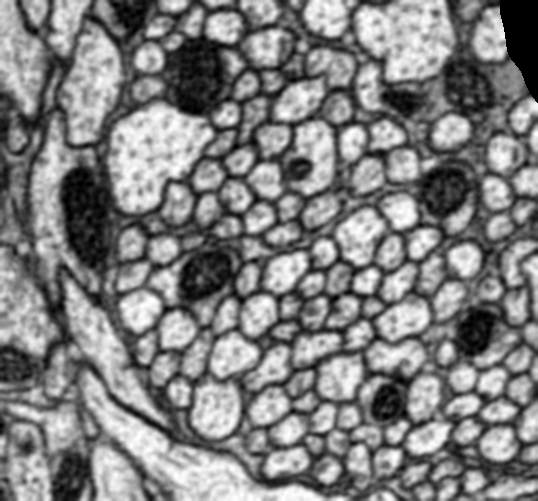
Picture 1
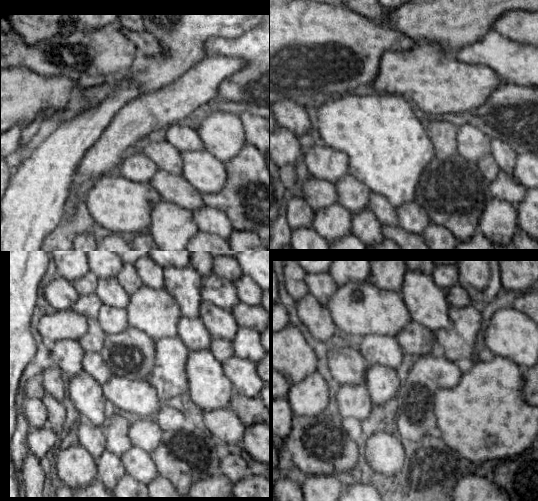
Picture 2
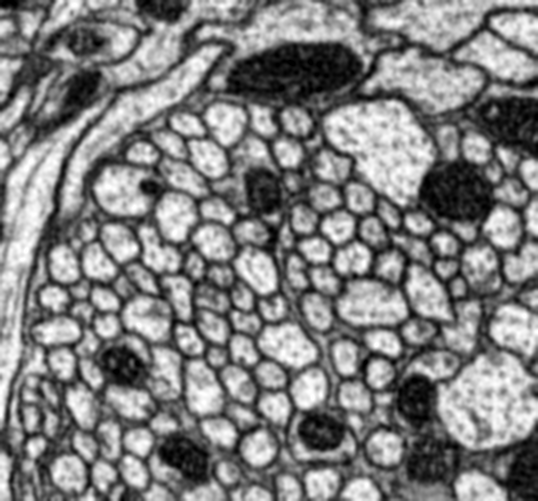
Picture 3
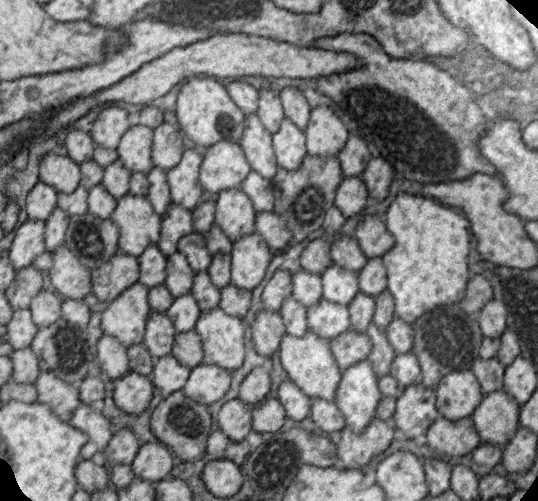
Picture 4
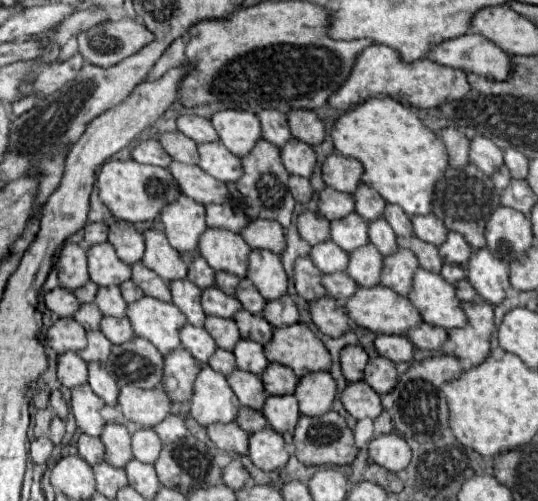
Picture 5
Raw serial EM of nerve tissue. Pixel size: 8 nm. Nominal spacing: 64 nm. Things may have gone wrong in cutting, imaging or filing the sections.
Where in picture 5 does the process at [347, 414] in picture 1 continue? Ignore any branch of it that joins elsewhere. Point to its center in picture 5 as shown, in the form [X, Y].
[118, 330]

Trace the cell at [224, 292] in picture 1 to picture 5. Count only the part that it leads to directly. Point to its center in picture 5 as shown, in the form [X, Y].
[263, 193]

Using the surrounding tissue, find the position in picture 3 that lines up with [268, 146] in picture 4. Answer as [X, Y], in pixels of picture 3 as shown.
[198, 174]

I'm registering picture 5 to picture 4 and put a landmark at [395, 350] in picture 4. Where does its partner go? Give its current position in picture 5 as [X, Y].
[429, 240]

